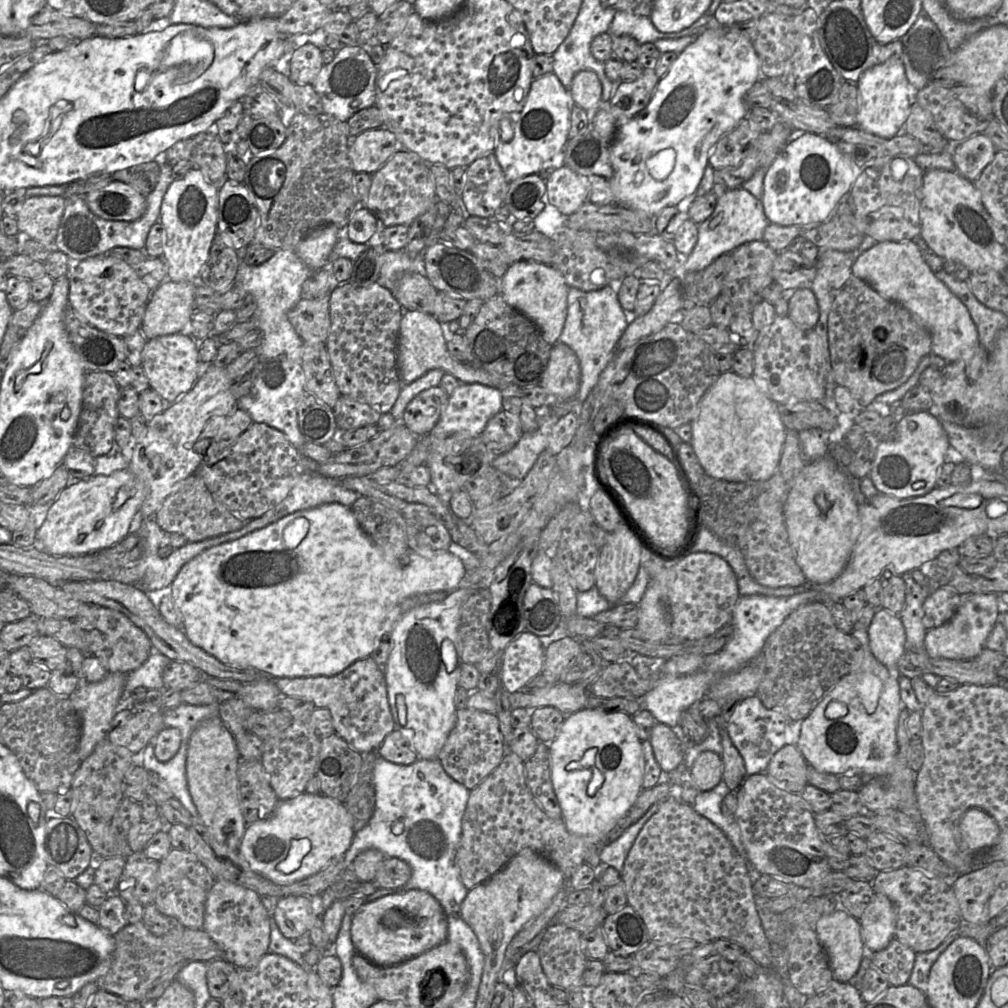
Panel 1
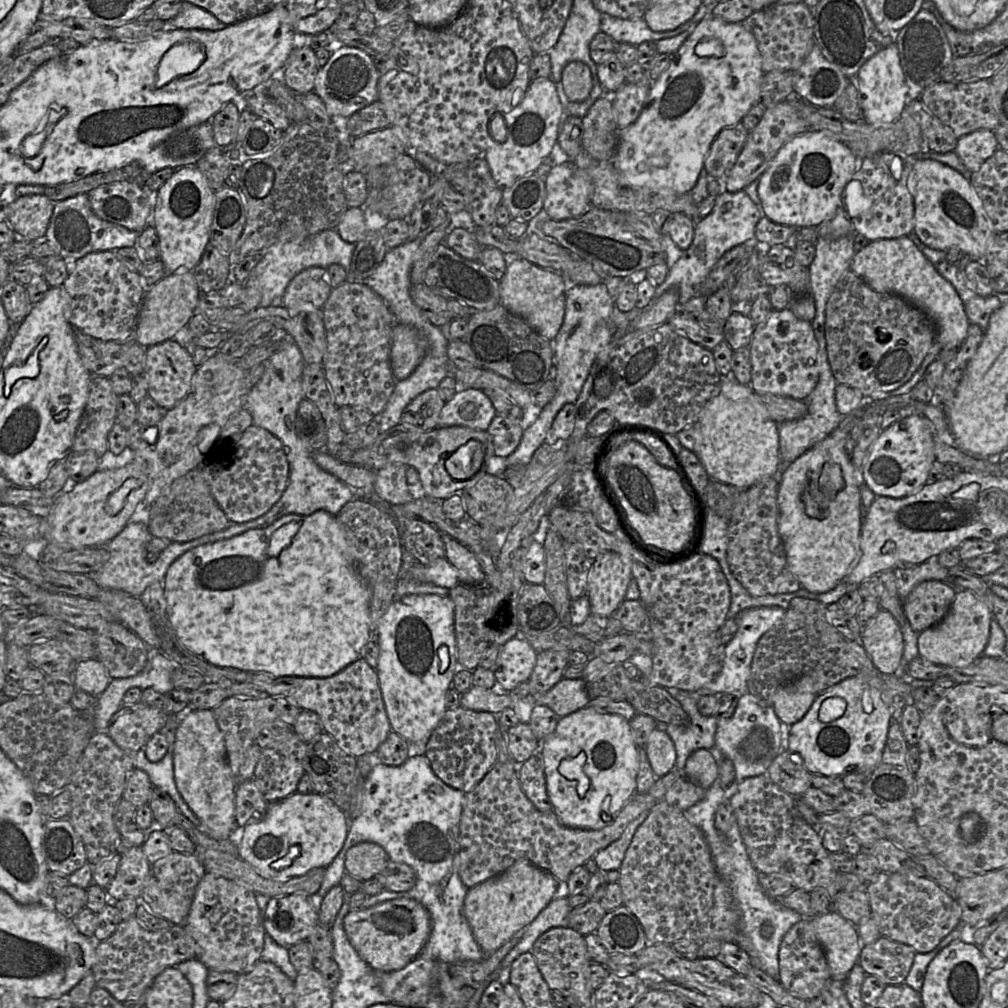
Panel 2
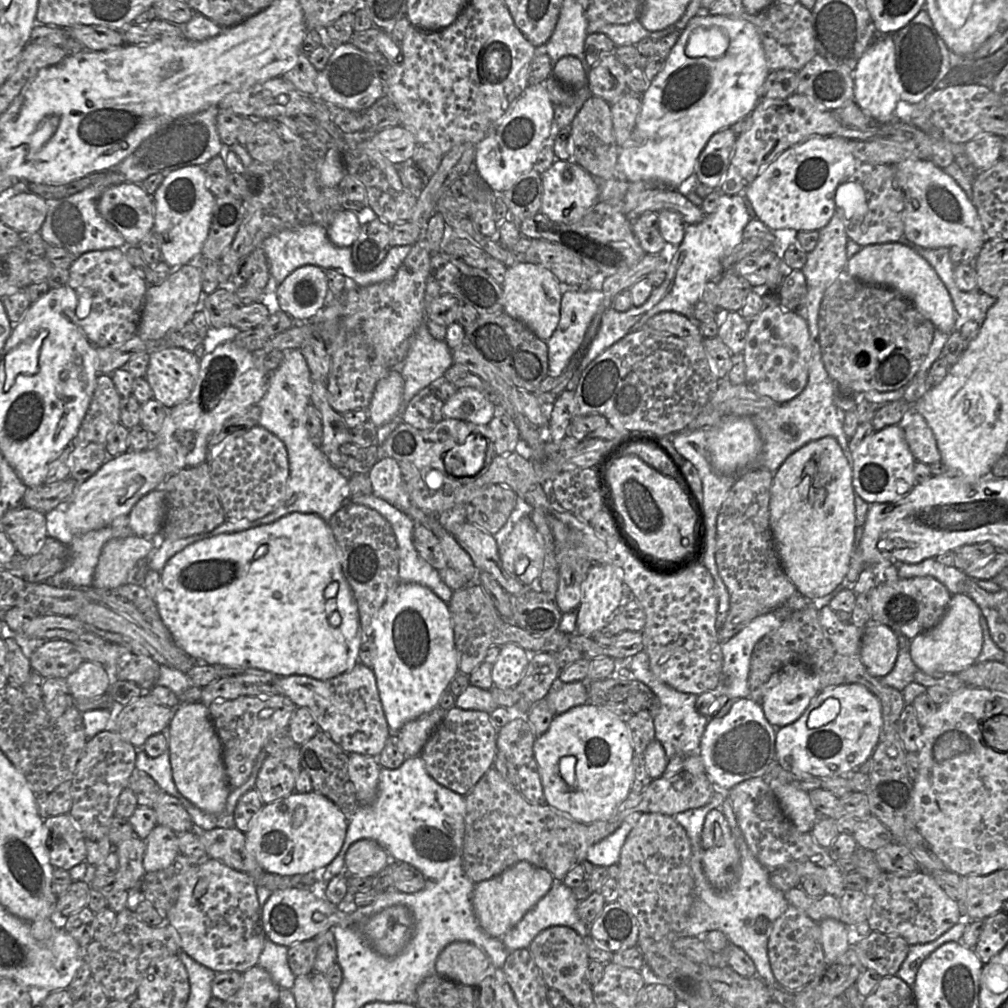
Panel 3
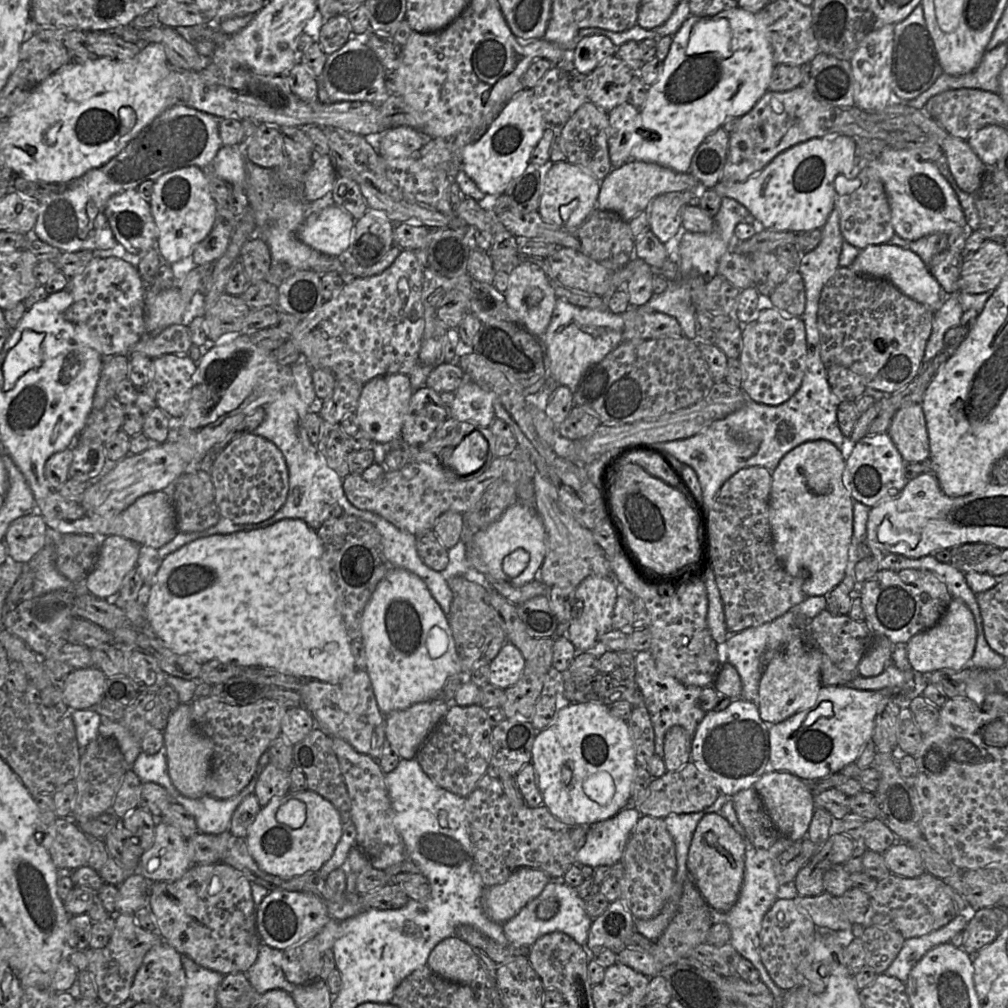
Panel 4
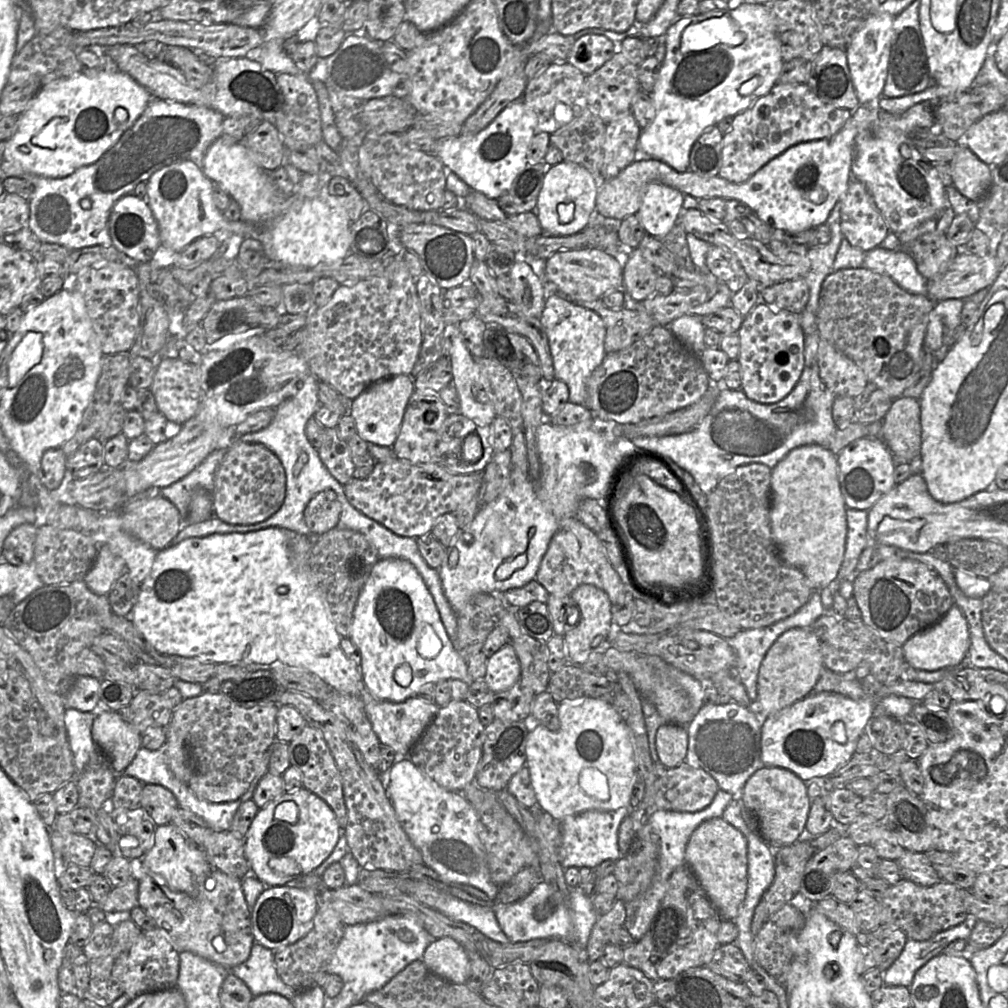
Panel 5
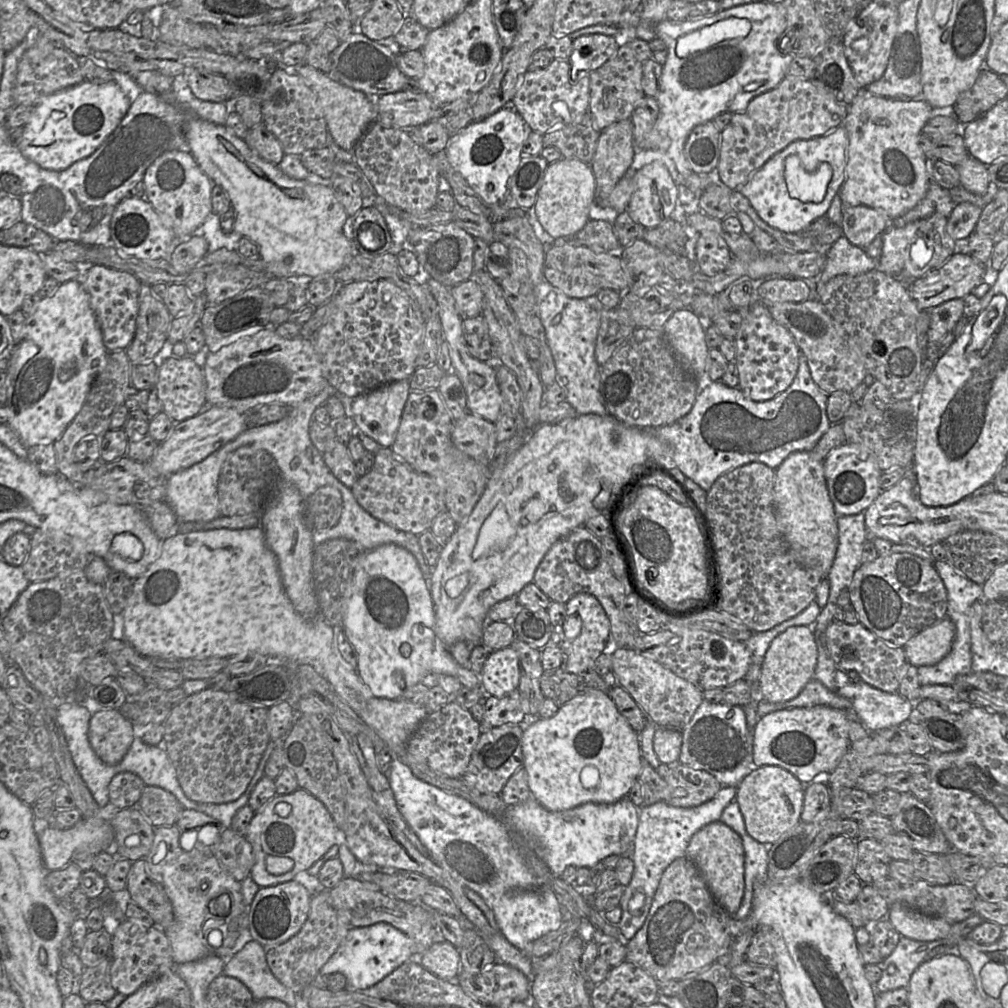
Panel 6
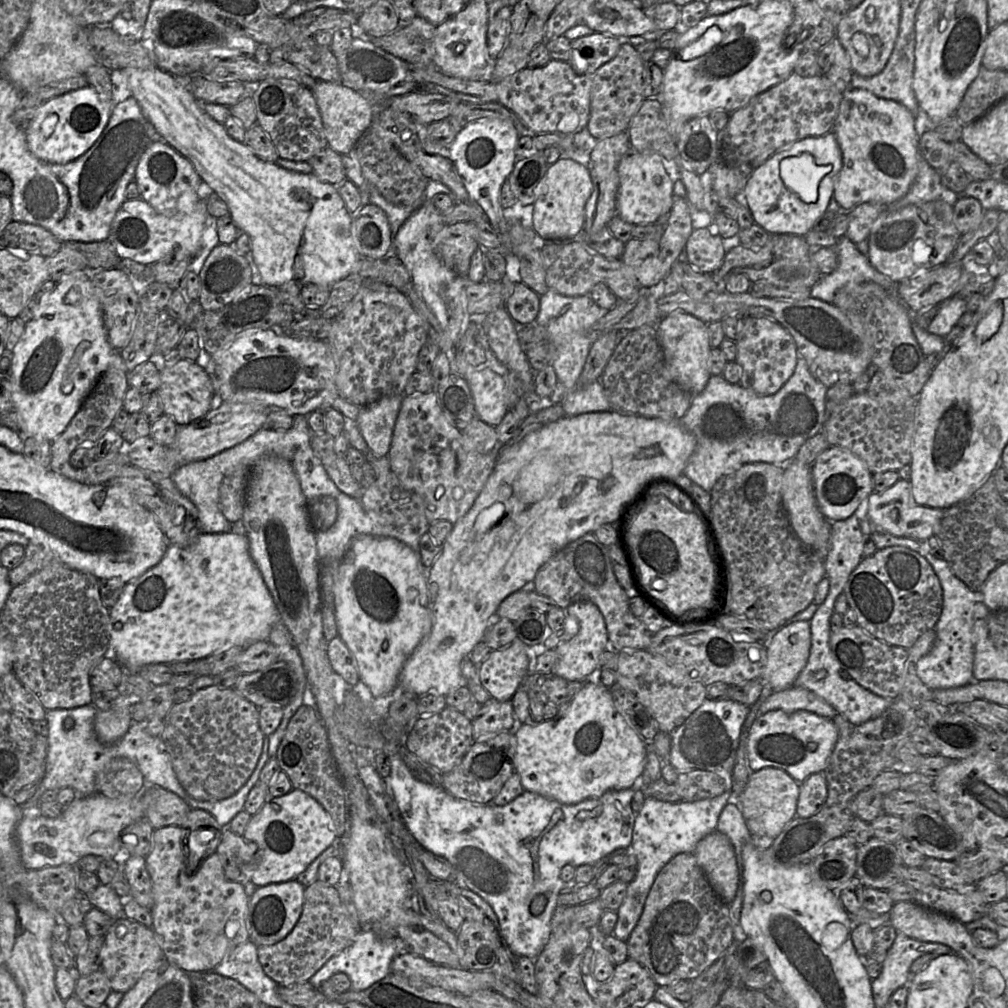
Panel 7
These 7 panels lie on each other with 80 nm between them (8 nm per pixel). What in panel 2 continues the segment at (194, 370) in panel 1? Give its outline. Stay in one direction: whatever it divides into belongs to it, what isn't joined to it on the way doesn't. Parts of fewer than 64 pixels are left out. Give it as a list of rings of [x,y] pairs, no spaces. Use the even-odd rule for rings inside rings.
[[[169,339],[147,347],[143,374],[148,383],[148,395],[159,406],[165,409],[173,408],[189,393],[197,368],[193,354],[177,339]]]

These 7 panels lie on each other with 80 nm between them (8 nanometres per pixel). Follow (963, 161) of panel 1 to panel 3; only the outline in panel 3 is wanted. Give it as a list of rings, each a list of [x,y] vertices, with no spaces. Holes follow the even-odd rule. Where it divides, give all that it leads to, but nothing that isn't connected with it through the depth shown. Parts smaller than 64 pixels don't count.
[[[980,133],[964,144],[965,153],[976,171],[993,166],[1001,157],[1003,138],[1001,136]]]

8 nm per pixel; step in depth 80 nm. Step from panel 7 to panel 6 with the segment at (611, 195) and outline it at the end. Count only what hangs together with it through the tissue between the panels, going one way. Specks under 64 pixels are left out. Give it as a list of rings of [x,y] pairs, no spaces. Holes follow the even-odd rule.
[[[631,119],[615,122],[600,132],[590,163],[595,177],[595,202],[607,206],[607,199],[633,162],[634,141]]]

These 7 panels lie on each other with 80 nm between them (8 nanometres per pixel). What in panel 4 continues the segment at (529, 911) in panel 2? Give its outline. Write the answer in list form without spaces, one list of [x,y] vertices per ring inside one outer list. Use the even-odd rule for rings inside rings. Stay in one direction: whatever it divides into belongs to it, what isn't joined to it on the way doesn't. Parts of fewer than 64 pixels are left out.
[[[521,867],[505,883],[485,889],[484,910],[490,919],[502,925],[536,898],[549,881],[550,877],[544,871]]]

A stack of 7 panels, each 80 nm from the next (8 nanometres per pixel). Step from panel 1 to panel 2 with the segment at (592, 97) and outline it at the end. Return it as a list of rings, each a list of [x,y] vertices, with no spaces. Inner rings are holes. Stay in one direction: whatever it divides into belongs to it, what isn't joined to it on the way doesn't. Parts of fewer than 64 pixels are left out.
[[[572,61],[563,69],[561,83],[570,101],[584,101],[593,87],[591,71],[586,64]]]

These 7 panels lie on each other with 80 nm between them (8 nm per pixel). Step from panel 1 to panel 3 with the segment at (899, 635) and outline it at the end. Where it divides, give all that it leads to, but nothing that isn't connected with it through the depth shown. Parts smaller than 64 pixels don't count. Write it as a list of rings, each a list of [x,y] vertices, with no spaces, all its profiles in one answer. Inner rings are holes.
[[[871,621],[863,629],[860,659],[874,677],[887,675],[899,654],[897,634],[887,625]]]

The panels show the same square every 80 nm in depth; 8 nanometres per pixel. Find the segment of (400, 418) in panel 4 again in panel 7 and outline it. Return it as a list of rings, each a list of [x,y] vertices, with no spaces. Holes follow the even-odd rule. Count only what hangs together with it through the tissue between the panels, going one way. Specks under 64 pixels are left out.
[[[404,395],[386,396],[361,407],[357,427],[374,457],[387,456]]]

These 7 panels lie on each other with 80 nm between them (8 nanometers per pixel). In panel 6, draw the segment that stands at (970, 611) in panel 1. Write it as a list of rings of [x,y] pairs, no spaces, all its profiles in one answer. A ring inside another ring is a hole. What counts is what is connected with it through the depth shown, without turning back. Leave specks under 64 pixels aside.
[[[945,617],[911,637],[903,646],[907,662],[919,667],[934,665],[951,650],[955,625]]]

